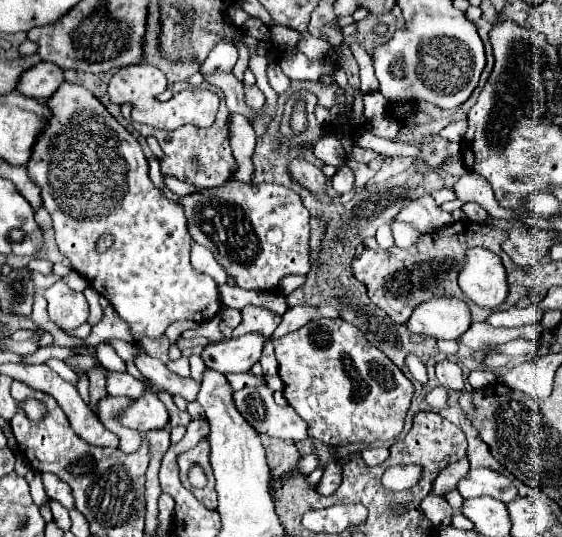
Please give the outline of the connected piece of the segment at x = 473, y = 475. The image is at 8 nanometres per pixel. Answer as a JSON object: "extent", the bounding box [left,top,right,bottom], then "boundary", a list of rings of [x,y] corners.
{"extent":[457,468,517,504],"boundary":[[[471,468],[465,478],[459,480],[457,490],[463,498],[475,496],[493,496],[505,504],[517,498],[515,484],[503,474],[489,468]]]}

